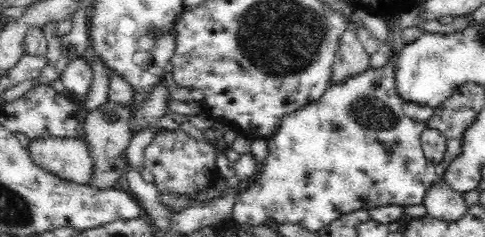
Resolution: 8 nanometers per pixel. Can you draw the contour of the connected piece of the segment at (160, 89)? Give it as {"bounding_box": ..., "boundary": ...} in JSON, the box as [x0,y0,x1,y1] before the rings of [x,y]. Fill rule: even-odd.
{"bounding_box":[131,79,181,131],"boundary":[[[163,79],[162,83],[153,91],[151,97],[147,97],[146,103],[131,115],[132,131],[143,130],[149,125],[157,125],[162,130],[180,130],[181,125],[165,116],[168,97],[169,88],[165,85]]]}

